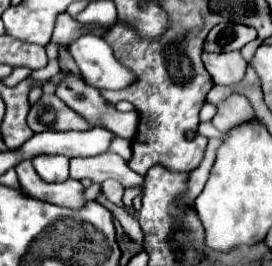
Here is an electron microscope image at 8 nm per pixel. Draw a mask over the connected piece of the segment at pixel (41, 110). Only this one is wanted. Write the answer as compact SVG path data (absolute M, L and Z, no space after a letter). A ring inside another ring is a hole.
M43 95L29 111L27 125L31 131L85 131L95 127L79 113L69 109L59 97Z

